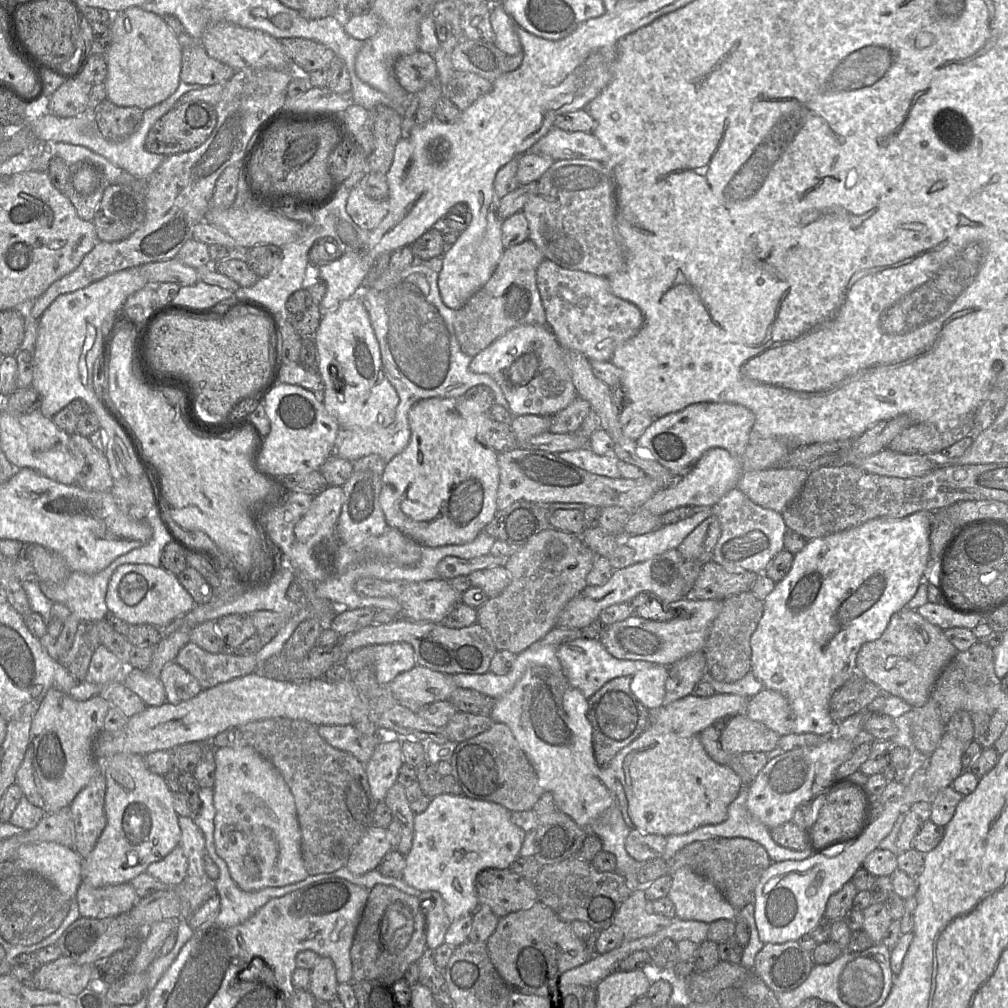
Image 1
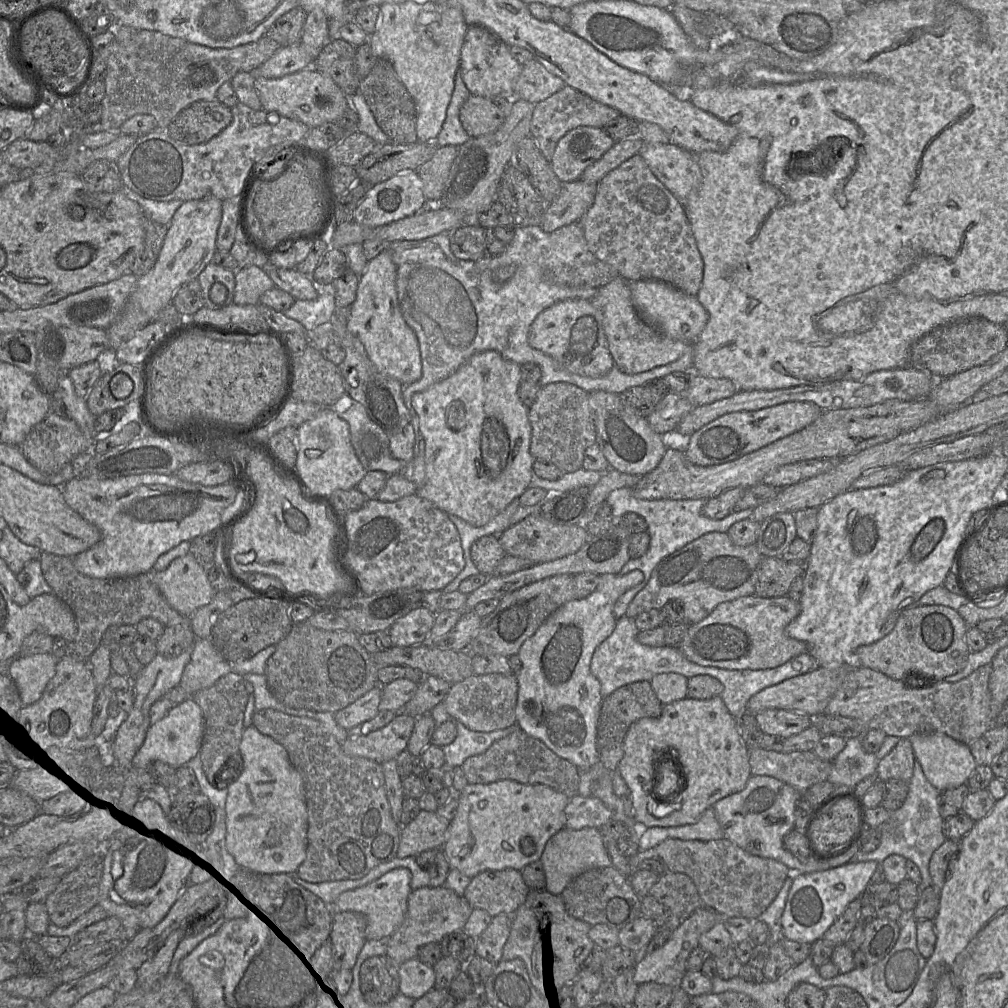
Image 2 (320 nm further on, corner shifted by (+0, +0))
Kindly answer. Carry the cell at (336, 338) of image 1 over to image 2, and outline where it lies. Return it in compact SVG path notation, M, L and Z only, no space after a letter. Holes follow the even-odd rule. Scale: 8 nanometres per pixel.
M383 251L368 261L360 276L356 298L349 307L347 328L363 343L369 359L381 373L397 379L403 385L409 385L421 377L422 363L417 336L403 318L398 303L395 281L396 266L389 251Z

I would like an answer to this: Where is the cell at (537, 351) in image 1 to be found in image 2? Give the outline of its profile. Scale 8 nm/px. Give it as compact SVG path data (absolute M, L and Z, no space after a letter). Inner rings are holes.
M589 299L559 301L540 312L530 326L528 343L573 374L600 377L614 365L604 333L603 314Z

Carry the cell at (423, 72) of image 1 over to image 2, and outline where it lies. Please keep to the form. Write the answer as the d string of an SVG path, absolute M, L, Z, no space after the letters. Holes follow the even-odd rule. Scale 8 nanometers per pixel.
M471 94L459 110L466 133L470 137L479 137L495 132L506 119L512 100Z

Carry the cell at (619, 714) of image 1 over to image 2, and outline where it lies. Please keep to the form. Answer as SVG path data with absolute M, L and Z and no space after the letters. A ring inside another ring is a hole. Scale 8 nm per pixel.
M637 681L619 687L601 702L597 725L599 761L611 772L617 771L624 755L624 738L632 723L644 717L658 717L663 704L657 698L649 681Z

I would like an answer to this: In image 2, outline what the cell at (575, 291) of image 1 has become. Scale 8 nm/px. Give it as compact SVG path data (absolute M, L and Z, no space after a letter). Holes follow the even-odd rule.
M621 277L597 288L596 294L589 300L603 314L603 328L608 350L614 366L623 373L638 374L669 364L692 347L690 343L665 337L644 322L632 304L629 283Z

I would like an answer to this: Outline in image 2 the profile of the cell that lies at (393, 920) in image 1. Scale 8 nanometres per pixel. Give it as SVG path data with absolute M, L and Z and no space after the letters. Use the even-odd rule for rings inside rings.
M425 886L412 889L407 902L407 912L403 923L388 937L386 954L396 963L415 958L419 949L428 943L441 943L453 931L461 930L473 908L464 896L460 896L446 886Z

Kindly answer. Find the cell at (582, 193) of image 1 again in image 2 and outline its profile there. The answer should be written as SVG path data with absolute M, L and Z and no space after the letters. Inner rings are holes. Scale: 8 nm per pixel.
M638 154L623 162L597 182L592 206L578 221L590 251L601 261L614 267L626 281L659 280L682 292L696 296L700 290L704 263L697 248L683 205L655 177Z

